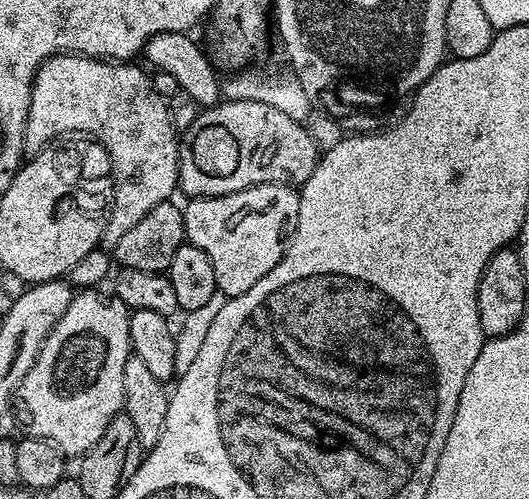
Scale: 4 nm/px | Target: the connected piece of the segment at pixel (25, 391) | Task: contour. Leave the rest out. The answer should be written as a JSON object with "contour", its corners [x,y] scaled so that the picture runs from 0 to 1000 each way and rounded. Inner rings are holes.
{"contour":[[[157,579],[140,593],[32,782],[32,808],[43,814],[43,840],[53,856],[49,862],[72,880],[91,880],[127,916],[163,912],[176,892],[183,892],[183,884],[191,884],[191,868],[206,860],[206,844],[214,844],[214,836],[233,824],[236,723],[251,709],[244,667],[248,635],[242,615],[227,599],[193,599],[187,589],[180,579]]]}

